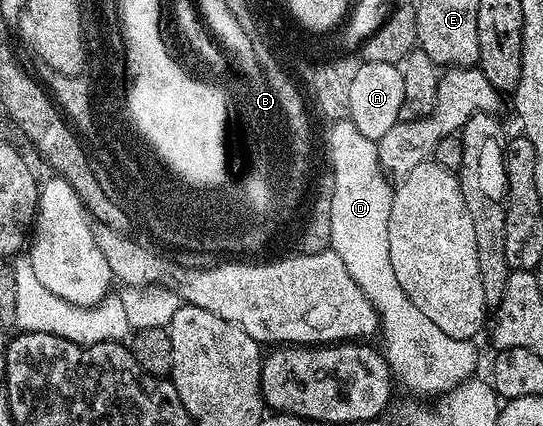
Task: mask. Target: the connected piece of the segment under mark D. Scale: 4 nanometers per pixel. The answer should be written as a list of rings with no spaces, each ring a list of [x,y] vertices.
[[[349,118],[331,123],[328,138],[330,164],[334,186],[330,198],[330,220],[328,216],[327,235],[330,234],[329,247],[340,256],[352,280],[359,284],[360,290],[368,296],[379,316],[380,336],[384,340],[387,336],[398,338],[414,338],[414,326],[420,330],[432,325],[432,320],[424,316],[420,308],[412,300],[408,300],[400,284],[397,283],[396,272],[392,269],[392,256],[389,255],[388,221],[392,212],[394,199],[393,187],[389,179],[383,174],[379,164],[379,152],[375,139],[361,135],[353,121]]]

